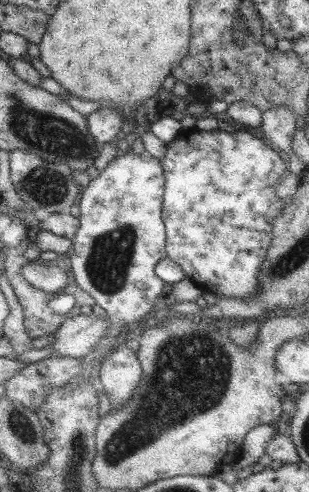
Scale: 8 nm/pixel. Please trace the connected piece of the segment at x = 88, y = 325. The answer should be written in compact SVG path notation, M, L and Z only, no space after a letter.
M79 313L66 319L55 331L54 342L48 345L53 349L50 357L82 358L96 346L111 325L108 316L84 315Z

